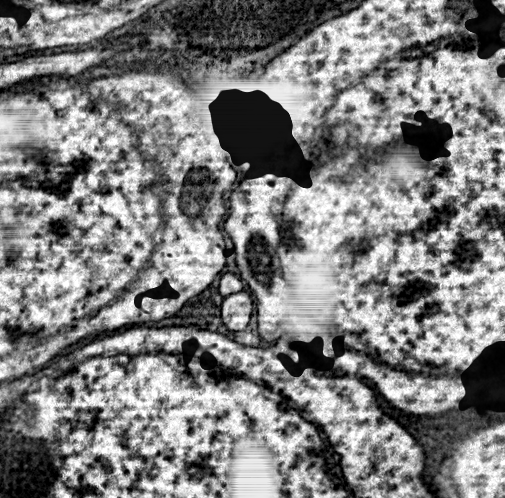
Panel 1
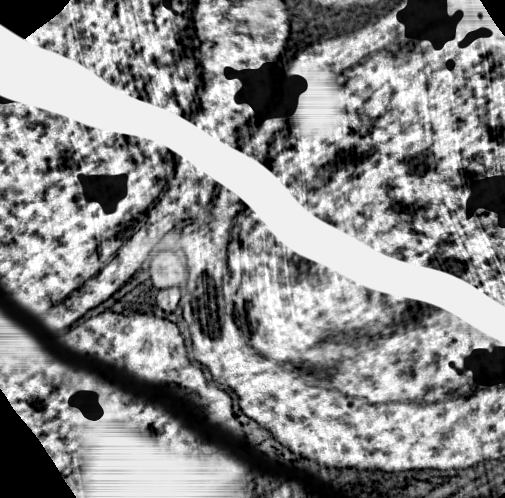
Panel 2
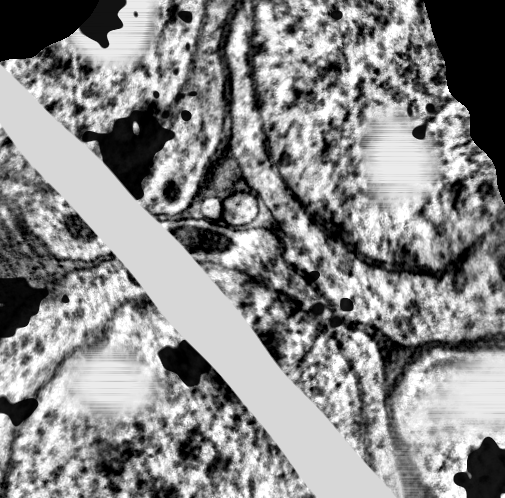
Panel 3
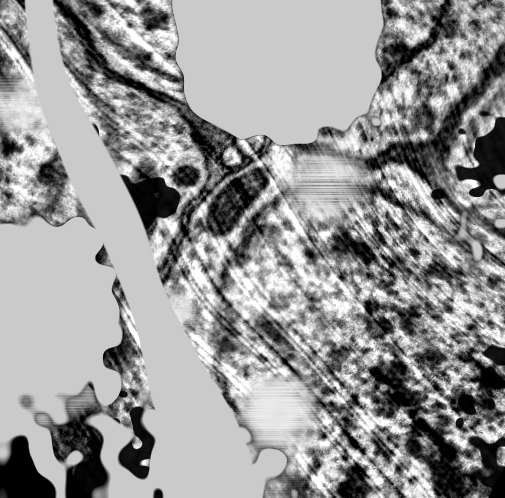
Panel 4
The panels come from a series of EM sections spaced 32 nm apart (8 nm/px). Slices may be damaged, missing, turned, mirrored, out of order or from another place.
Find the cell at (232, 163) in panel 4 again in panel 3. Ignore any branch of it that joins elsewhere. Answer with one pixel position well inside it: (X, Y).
(211, 208)

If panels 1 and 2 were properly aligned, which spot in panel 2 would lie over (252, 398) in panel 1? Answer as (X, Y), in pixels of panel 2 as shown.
(146, 185)

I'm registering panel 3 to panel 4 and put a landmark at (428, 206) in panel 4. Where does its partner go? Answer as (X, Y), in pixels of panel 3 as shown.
(366, 377)

